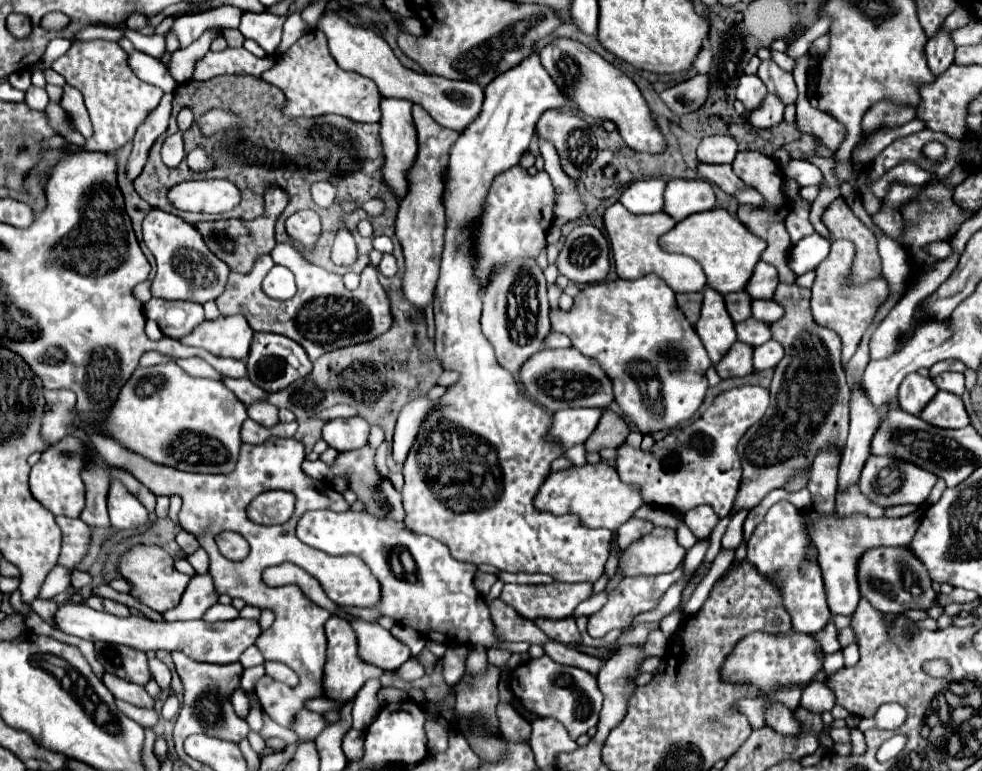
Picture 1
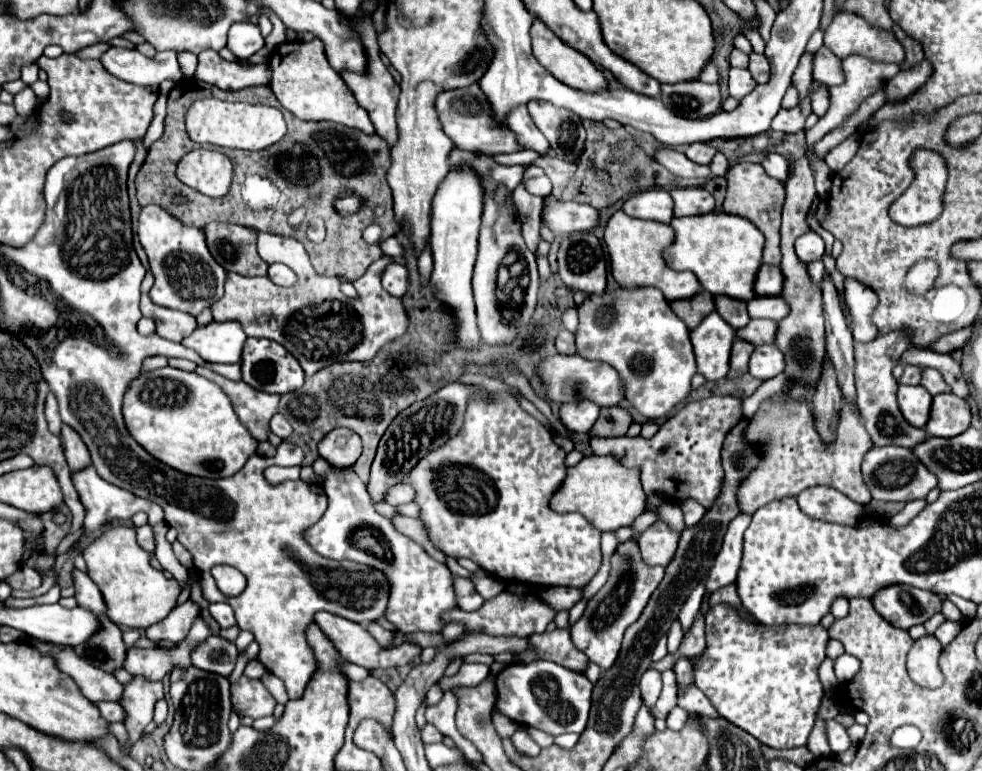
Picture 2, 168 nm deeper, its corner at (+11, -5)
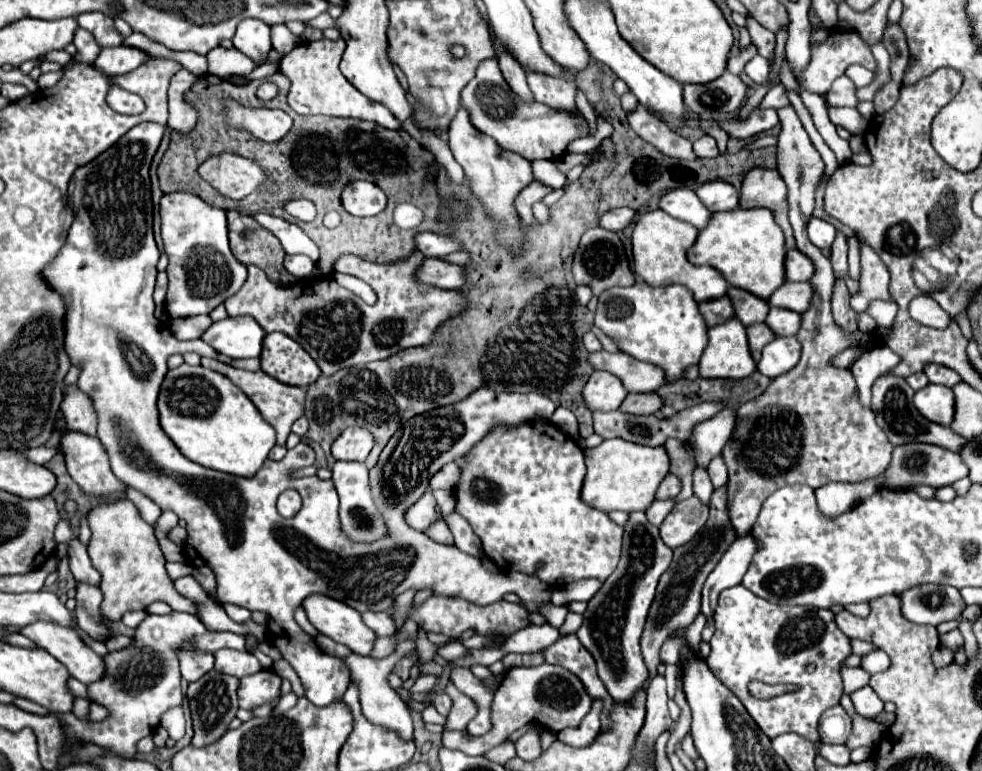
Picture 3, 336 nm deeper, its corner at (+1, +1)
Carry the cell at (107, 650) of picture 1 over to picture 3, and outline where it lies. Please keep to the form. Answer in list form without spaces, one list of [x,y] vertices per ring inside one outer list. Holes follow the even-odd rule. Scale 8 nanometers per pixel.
[[[77,584],[75,598],[77,598],[77,608],[75,608],[77,626],[87,636],[99,642],[107,642],[111,636],[115,636],[115,632],[111,630],[111,620],[107,620],[101,612],[103,594],[99,588],[89,584]]]

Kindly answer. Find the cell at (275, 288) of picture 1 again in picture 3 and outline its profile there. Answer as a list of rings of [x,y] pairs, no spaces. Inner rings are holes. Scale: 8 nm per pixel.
[[[297,254],[297,256],[285,256],[285,270],[289,274],[293,274],[295,278],[307,278],[311,276],[313,268],[315,268],[315,262],[309,258],[309,256],[303,256],[303,254]]]

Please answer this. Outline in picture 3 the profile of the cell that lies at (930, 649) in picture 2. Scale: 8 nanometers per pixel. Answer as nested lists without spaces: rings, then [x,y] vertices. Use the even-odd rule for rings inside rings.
[[[939,646],[939,648],[933,652],[931,660],[933,660],[933,666],[937,666],[937,668],[947,666],[949,662],[953,662],[953,652],[951,652],[949,648],[945,648],[945,646]]]

